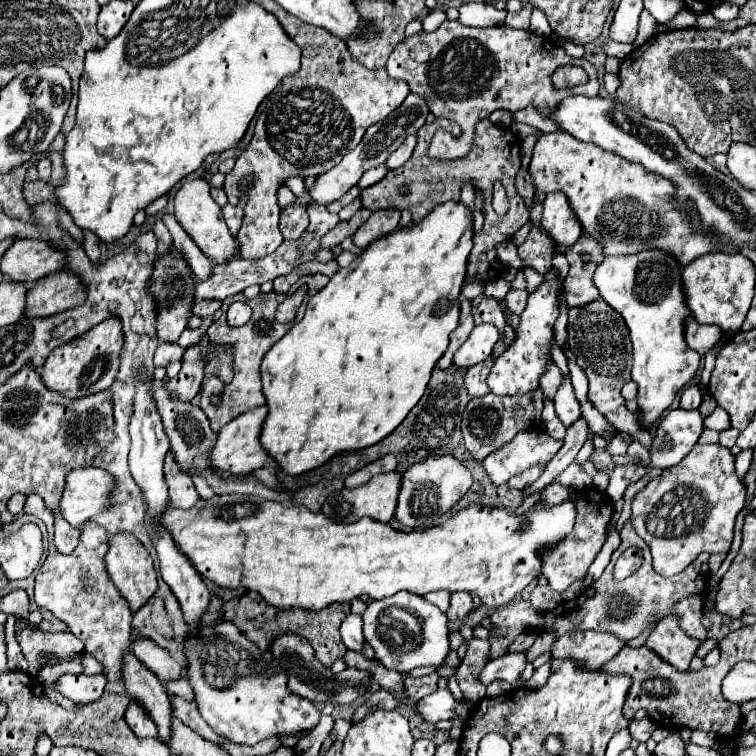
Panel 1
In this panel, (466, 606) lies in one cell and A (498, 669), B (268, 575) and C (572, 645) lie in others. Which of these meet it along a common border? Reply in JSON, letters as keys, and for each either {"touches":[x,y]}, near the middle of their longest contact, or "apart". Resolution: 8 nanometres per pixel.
{"A":"apart","B":{"touches":[461,590]},"C":"apart"}

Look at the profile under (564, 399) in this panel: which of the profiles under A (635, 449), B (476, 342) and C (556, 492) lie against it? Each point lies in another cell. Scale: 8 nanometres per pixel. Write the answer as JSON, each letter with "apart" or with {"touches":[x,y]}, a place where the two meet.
{"A":"apart","B":"apart","C":"apart"}

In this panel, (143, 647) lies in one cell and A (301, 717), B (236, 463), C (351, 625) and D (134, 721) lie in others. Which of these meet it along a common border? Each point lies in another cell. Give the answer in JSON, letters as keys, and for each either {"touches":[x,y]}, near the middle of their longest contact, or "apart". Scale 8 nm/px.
{"A":{"touches":[183,668]},"B":"apart","C":"apart","D":"apart"}

